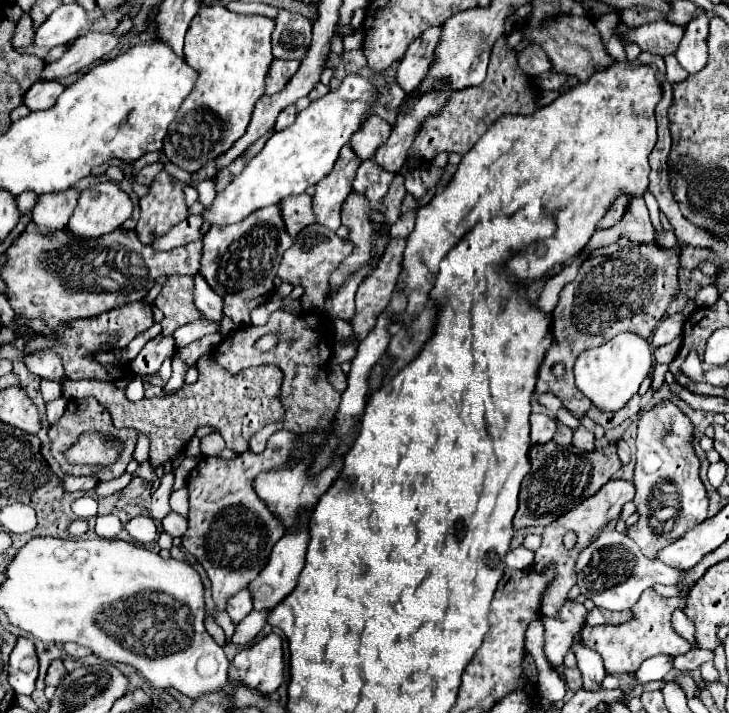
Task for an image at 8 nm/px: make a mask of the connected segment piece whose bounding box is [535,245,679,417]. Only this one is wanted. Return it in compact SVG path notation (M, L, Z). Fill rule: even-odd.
M633 245L633 247L623 247L613 255L589 257L581 265L575 281L567 283L559 293L559 303L553 309L553 335L557 343L547 351L545 361L539 367L535 393L537 395L555 393L563 401L563 405L573 411L575 417L581 417L583 411L591 407L591 401L579 395L571 373L571 367L579 357L579 315L613 315L613 317L597 317L599 321L595 321L593 329L583 331L583 339L585 339L583 351L591 347L599 347L623 331L641 333L639 327L645 327L645 337L651 337L651 331L663 319L667 305L679 293L677 273L679 273L679 249L673 251L661 245ZM629 315L643 315L643 317L631 319ZM555 363L565 363L567 367L567 375L563 381L557 381L551 375L551 367Z

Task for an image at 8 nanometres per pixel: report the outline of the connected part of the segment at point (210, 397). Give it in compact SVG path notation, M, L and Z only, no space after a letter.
M203 355L197 361L197 369L199 369L197 383L185 385L177 393L153 399L129 401L125 391L117 387L113 381L105 383L95 379L67 381L67 385L63 385L63 393L65 397L95 397L109 411L115 427L125 425L137 429L139 433L149 435L151 437L149 463L153 470L179 457L183 449L189 445L195 431L203 425L209 425L215 431L219 431L227 449L243 453L249 449L251 435L261 431L265 425L283 421L283 403L279 401L283 373L277 367L271 365L249 367L235 377L227 373L221 365L217 365L213 357Z

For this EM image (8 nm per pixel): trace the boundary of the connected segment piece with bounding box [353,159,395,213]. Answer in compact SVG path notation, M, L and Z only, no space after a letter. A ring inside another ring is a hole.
M363 161L357 170L355 179L353 181L353 190L365 195L369 201L377 203L377 208L371 208L375 211L383 213L385 207L383 207L383 197L389 189L389 183L391 179L395 179L395 173L389 173L389 171L383 171L375 161Z

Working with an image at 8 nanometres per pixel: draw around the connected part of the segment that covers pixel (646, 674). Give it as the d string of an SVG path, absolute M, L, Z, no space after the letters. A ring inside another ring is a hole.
M658 655L645 660L636 671L638 683L662 680L673 667L673 658L668 655Z

